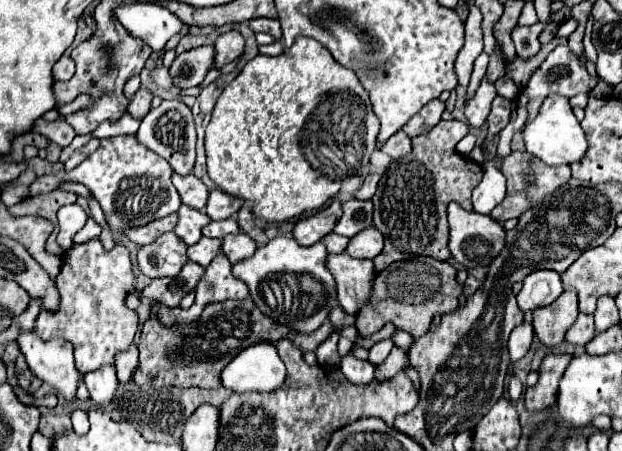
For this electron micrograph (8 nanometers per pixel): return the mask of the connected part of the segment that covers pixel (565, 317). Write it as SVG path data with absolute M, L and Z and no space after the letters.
M572 288L564 290L552 304L534 310L534 332L544 346L556 346L564 340L568 328L578 316L578 296Z

